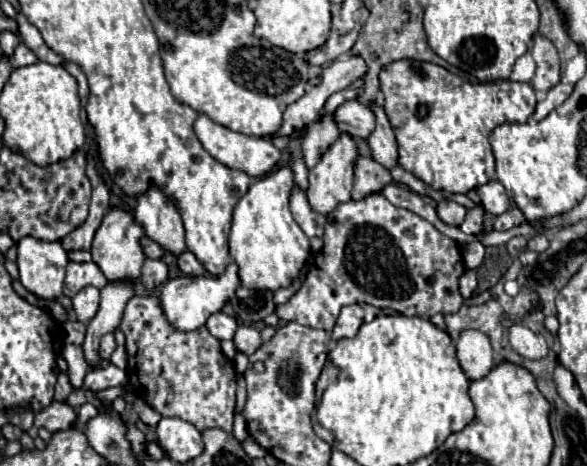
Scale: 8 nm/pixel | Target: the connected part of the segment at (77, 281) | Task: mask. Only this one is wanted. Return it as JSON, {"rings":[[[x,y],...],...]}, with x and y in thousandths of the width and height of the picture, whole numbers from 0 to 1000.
{"rings":[[[119,562],[112,575],[112,601],[109,601],[109,635],[126,639],[140,618],[147,614],[164,614],[177,618],[184,609],[181,592],[170,584],[170,575],[160,562],[147,567],[129,567]]]}

